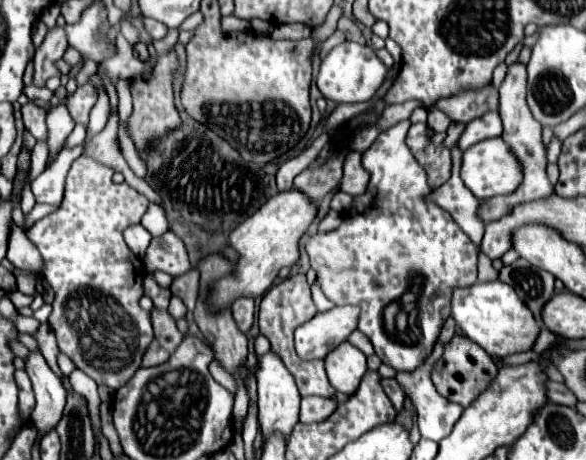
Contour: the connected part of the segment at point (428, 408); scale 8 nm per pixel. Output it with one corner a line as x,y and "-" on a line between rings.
449,317
449,319
445,321
445,325
443,325
443,331
441,331
441,335
439,335
439,341
437,341
431,357
427,359
427,363
425,363
421,369
413,371
413,373
397,373
397,375
395,375
395,379
397,379
397,383
401,385
403,393
411,399
411,405
413,405
415,411
419,413
419,415
417,415
417,425
419,425
421,437
423,437
423,439
429,439
429,441
435,441
435,443
439,443
441,439
445,439
445,437
451,433
453,425
457,423
457,419
459,419
461,413
463,413
463,407
461,407
461,405
457,405
457,403
441,397
439,391
435,389
435,385
431,383
433,363
435,363
437,357
441,357
441,353
443,353
443,343
449,341
449,339
455,335
455,327
457,327
457,325
455,325
455,319

